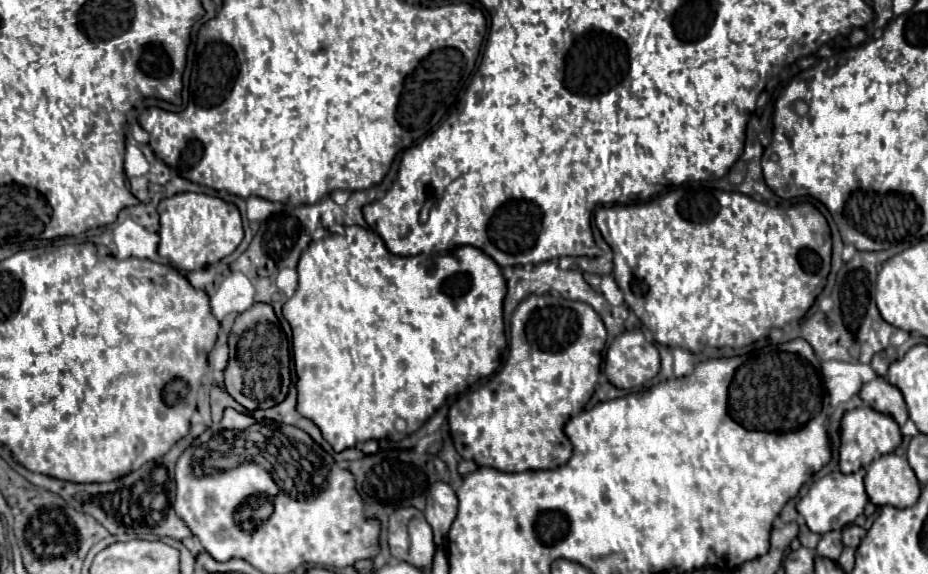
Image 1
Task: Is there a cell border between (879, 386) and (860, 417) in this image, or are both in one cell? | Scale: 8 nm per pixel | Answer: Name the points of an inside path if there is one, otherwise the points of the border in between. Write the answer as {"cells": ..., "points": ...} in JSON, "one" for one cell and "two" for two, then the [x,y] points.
{"cells":"two","points":[[865,404],[879,412],[890,414],[895,418],[900,427]]}

